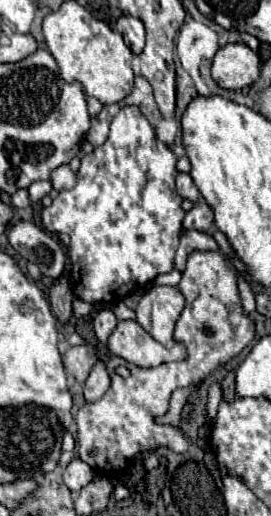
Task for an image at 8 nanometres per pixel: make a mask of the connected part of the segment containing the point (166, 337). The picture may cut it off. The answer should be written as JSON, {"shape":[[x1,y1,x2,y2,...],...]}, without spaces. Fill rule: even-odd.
{"shape":[[156,285,142,295,136,307,136,321,162,345,170,345,174,339,176,321,184,309,184,297,178,287]]}

